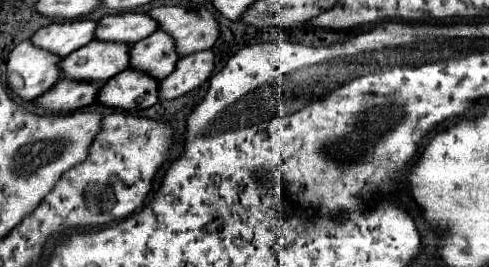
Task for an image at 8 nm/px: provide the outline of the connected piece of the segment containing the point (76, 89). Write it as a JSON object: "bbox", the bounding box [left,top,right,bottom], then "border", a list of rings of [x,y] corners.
{"bbox":[35,79,99,113],"border":[[[69,79],[57,81],[47,93],[39,95],[35,103],[51,113],[69,113],[95,103],[99,87],[93,83],[71,83]]]}

